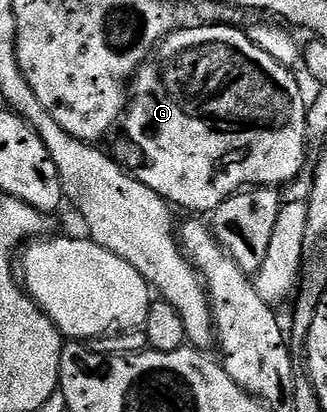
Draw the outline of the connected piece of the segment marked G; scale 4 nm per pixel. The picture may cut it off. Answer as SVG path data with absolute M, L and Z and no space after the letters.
M195 24L189 30L177 28L156 47L136 72L130 83L130 101L122 119L124 138L128 141L128 151L123 161L127 169L142 184L154 188L158 196L162 196L173 207L181 206L184 210L217 210L232 194L238 194L245 188L280 188L283 182L292 182L300 174L304 166L304 125L308 122L308 110L304 107L304 94L296 83L291 69L284 67L272 59L248 39L247 33L236 26L217 26L215 24Z

